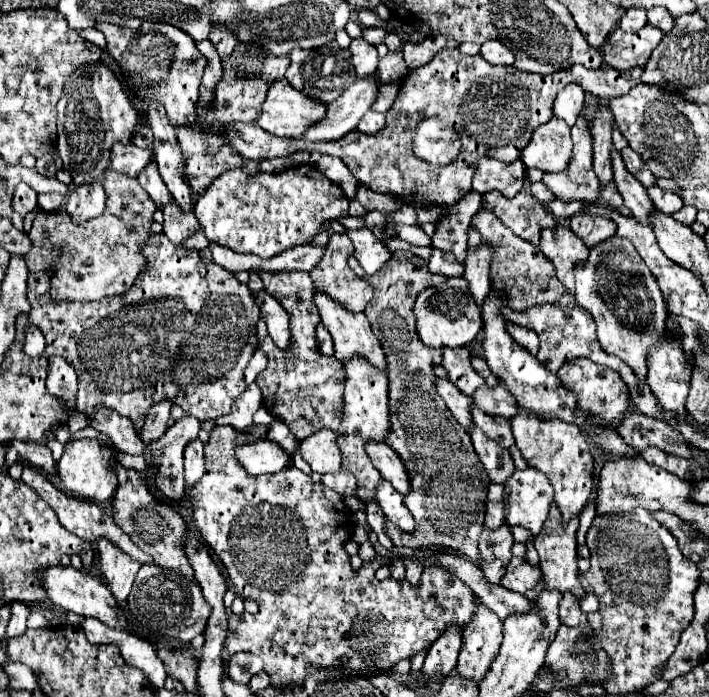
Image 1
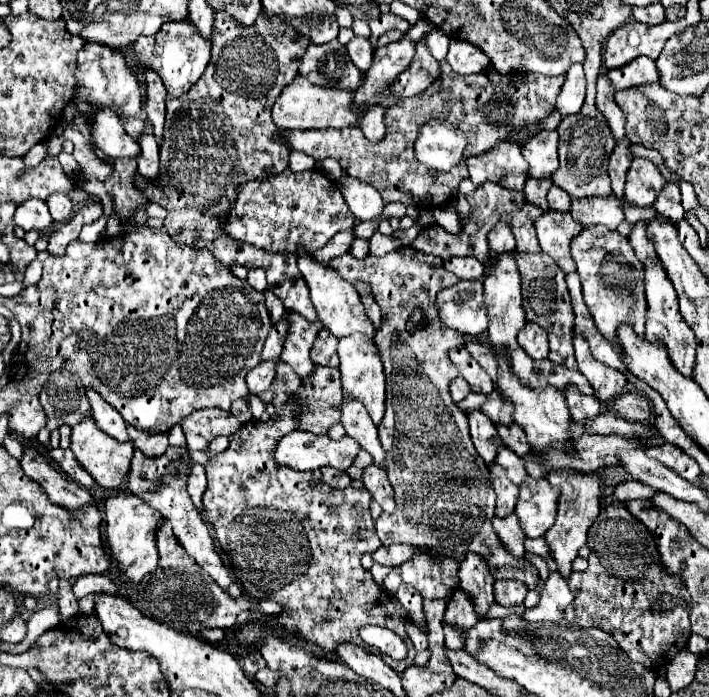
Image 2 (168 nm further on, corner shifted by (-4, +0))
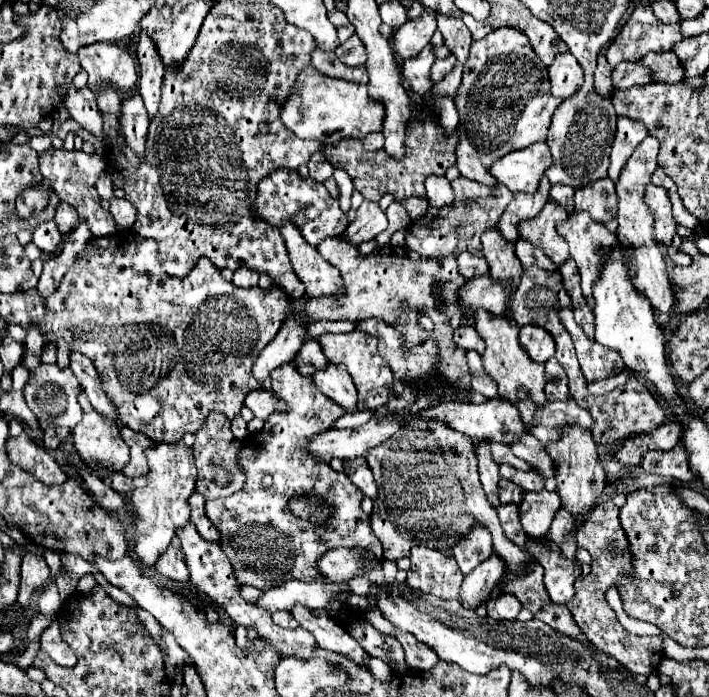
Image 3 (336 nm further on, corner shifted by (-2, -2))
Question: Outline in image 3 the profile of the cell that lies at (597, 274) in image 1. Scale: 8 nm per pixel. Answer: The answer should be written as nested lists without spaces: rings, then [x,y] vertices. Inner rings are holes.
[[[571,213],[567,221],[559,223],[557,233],[569,243],[571,257],[575,259],[581,275],[581,287],[583,297],[587,305],[593,309],[593,285],[597,281],[597,275],[601,273],[601,267],[605,263],[607,251],[611,251],[617,243],[615,233],[607,231],[605,225],[593,221],[587,213]]]

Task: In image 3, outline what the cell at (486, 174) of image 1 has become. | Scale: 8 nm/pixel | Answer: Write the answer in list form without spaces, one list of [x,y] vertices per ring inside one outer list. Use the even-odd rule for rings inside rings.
[[[505,27],[473,43],[465,61],[463,83],[455,95],[463,123],[457,145],[457,167],[461,175],[483,185],[497,185],[497,179],[489,171],[491,165],[515,149],[545,141],[553,111],[559,103],[551,95],[547,69],[521,31]]]

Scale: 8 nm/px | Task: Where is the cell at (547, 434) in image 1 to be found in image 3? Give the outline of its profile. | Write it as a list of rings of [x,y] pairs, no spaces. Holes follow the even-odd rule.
[[[479,311],[479,315],[475,317],[475,329],[477,329],[477,333],[483,337],[483,341],[487,345],[487,349],[483,353],[483,365],[485,365],[487,375],[491,375],[493,381],[497,383],[499,397],[501,399],[507,399],[511,405],[517,405],[519,399],[523,399],[523,397],[531,397],[531,401],[537,407],[547,405],[543,363],[535,363],[519,347],[519,341],[517,341],[519,329],[517,327],[511,327],[507,323],[507,319],[503,319],[503,315],[499,319],[491,319],[491,315],[487,315],[485,311]]]

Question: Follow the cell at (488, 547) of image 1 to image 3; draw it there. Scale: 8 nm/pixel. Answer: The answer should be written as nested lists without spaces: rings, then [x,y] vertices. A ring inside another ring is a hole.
[[[499,505],[497,513],[501,519],[501,527],[503,527],[505,535],[509,537],[509,541],[513,541],[519,547],[525,547],[529,537],[521,529],[521,523],[519,523],[519,507],[517,505]]]

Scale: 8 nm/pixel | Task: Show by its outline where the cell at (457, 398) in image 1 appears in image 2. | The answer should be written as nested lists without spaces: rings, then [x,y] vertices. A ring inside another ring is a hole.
[[[475,411],[469,415],[469,427],[471,427],[471,439],[473,445],[479,453],[479,457],[485,461],[487,467],[493,465],[499,447],[503,445],[497,427],[493,425],[493,421],[489,421],[489,417],[485,417],[483,413]]]

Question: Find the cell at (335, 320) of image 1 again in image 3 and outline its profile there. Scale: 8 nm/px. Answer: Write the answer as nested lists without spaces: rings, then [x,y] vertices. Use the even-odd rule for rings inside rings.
[[[283,227],[281,231],[289,257],[291,257],[291,265],[293,271],[297,273],[297,277],[303,281],[307,295],[309,297],[339,297],[345,289],[343,279],[339,275],[339,269],[331,267],[313,247],[307,247],[307,243],[303,243],[299,231],[295,231],[295,227]]]

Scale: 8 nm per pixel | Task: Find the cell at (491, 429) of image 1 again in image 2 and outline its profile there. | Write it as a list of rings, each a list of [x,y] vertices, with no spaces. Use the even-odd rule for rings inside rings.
[[[513,423],[511,427],[499,425],[497,429],[499,429],[499,435],[501,435],[503,443],[505,443],[509,449],[513,449],[519,457],[523,457],[523,455],[529,453],[529,441],[525,441],[525,431],[523,431],[517,423]]]

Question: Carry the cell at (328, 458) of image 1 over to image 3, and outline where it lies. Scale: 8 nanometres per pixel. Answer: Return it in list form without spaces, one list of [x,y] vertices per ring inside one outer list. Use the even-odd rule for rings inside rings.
[[[356,411],[353,414],[345,414],[339,417],[331,429],[345,429],[361,426],[371,420],[374,411]]]

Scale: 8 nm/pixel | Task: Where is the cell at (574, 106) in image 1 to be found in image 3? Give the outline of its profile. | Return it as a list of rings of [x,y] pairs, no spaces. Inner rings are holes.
[[[561,53],[549,67],[549,81],[551,93],[561,101],[567,101],[583,87],[583,69],[571,53]]]

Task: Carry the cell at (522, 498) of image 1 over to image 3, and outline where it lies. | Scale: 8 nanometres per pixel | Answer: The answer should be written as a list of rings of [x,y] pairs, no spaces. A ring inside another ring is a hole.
[[[527,491],[519,505],[523,531],[531,539],[545,537],[549,533],[551,521],[559,511],[559,493],[555,491]]]

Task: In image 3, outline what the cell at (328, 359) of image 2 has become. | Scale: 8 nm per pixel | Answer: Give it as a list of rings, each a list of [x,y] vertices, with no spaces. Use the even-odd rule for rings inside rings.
[[[307,341],[297,353],[295,363],[299,363],[299,371],[303,371],[303,375],[313,375],[315,371],[323,369],[329,361],[317,341]]]

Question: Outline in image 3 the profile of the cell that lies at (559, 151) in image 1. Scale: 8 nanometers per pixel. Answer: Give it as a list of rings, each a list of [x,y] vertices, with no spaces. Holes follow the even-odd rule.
[[[543,141],[507,153],[503,159],[493,163],[491,175],[495,175],[495,179],[507,185],[513,193],[533,193],[537,191],[545,171],[551,167],[551,161],[549,145]]]

